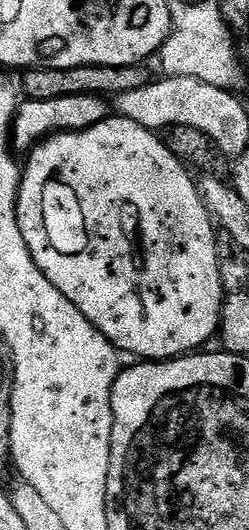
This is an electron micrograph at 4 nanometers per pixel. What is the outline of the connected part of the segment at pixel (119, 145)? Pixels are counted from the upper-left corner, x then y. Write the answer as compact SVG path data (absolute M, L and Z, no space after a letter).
M110 116L104 122L95 124L86 130L71 130L63 134L54 134L52 138L46 138L44 142L34 146L32 150L28 151L27 158L29 158L29 163L24 163L21 176L21 189L17 191L17 219L19 220L19 232L23 232L23 240L27 240L27 248L31 252L35 264L43 272L43 276L47 276L47 280L51 280L51 284L55 284L55 288L59 288L59 292L63 292L63 296L67 296L67 300L71 300L75 304L75 308L79 308L79 312L83 312L83 316L87 316L87 320L91 320L91 324L96 330L103 336L107 336L107 340L112 346L116 346L118 351L124 352L126 355L128 355L127 353L138 354L138 359L141 360L168 360L200 351L204 347L201 345L212 334L214 337L218 333L221 324L221 304L226 293L219 280L219 260L215 256L215 244L217 243L218 231L215 229L214 219L209 213L209 207L201 199L201 191L198 183L195 181L194 175L187 169L185 163L180 162L165 147L164 141L154 131L143 128L139 123L132 122L120 116Z

